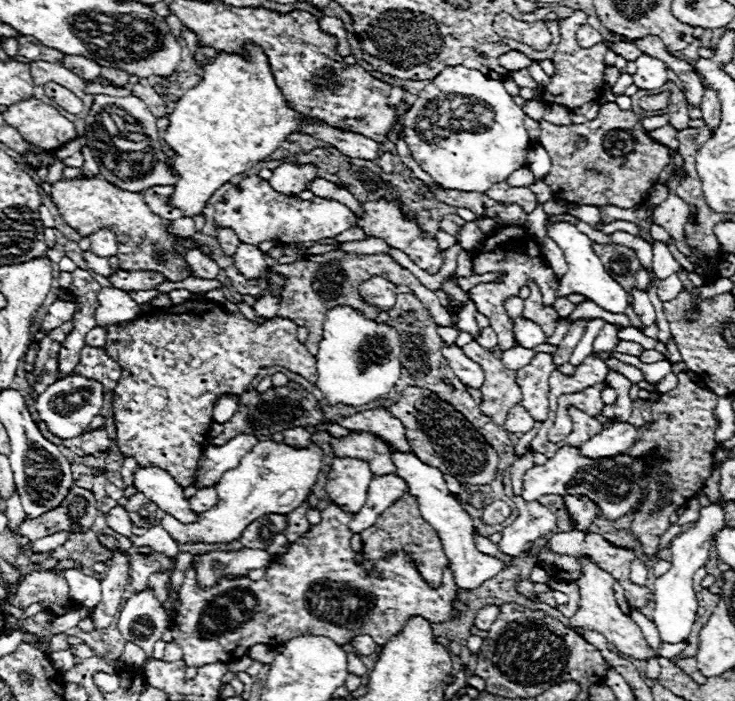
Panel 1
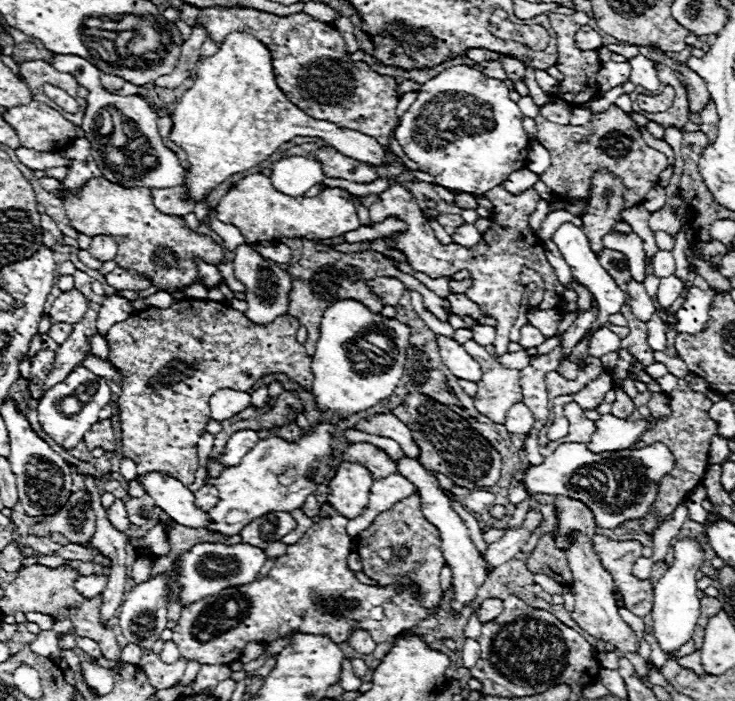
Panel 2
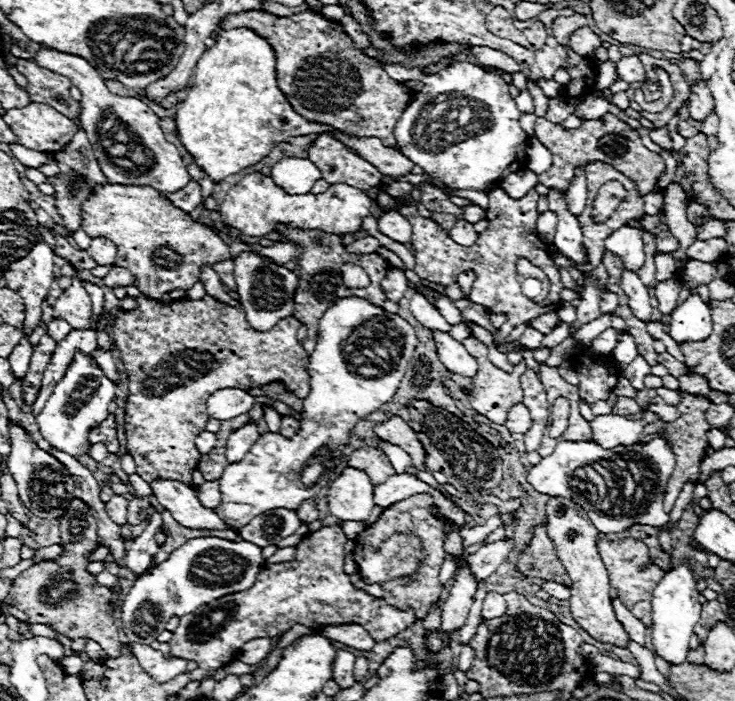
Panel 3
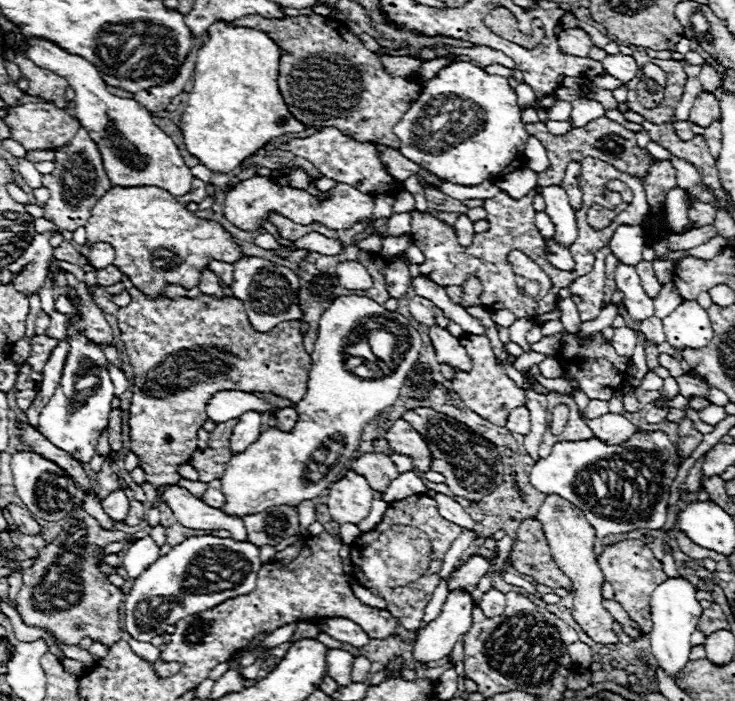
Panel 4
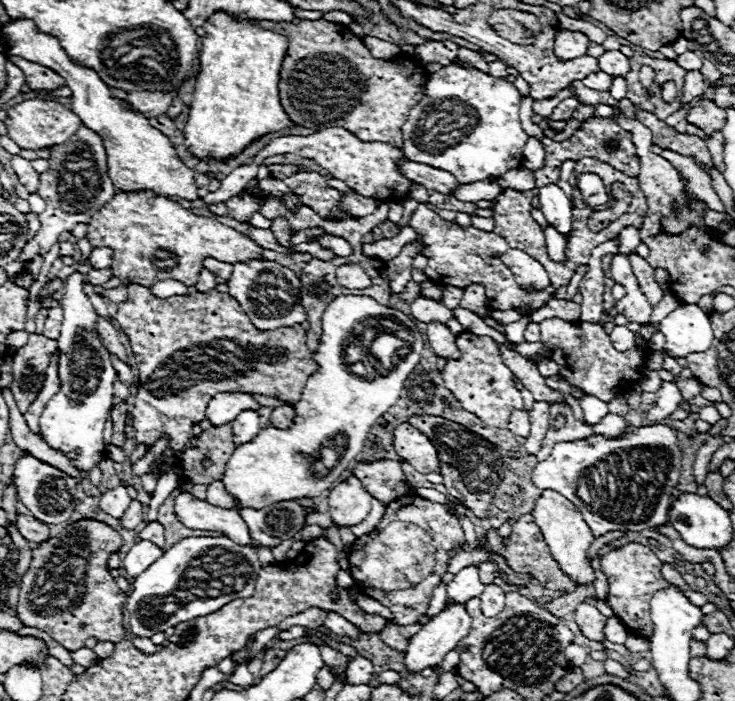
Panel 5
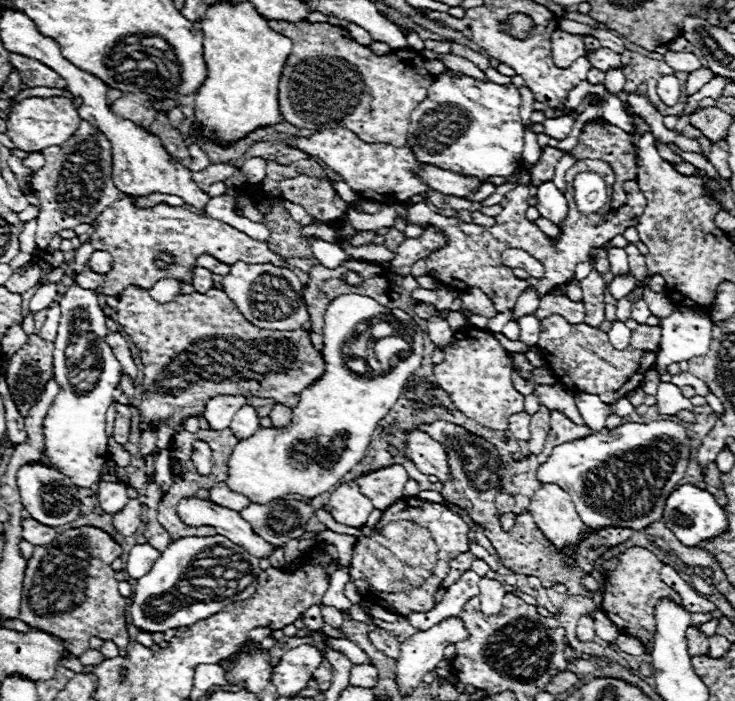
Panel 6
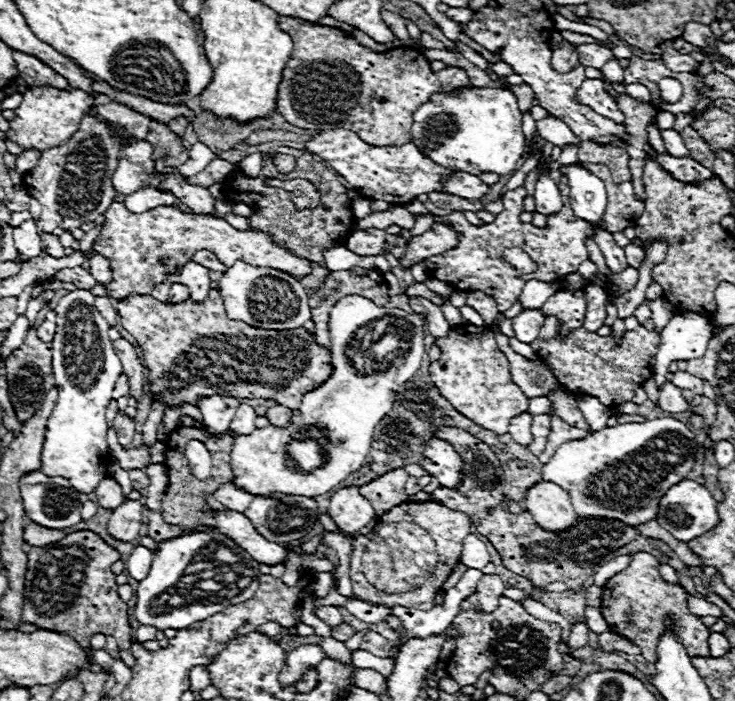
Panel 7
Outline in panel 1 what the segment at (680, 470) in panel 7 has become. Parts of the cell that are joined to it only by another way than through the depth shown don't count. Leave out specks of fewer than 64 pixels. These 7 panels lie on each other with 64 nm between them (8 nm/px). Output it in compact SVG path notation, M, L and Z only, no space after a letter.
M566 446L558 450L556 456L550 458L546 464L534 466L524 474L522 498L525 501L533 501L546 494L584 494L600 506L600 512L604 512L606 518L620 518L626 512L632 512L632 508L636 508L636 504L646 498L642 490L642 480L642 462L630 458L628 454L592 460L580 456L578 448Z

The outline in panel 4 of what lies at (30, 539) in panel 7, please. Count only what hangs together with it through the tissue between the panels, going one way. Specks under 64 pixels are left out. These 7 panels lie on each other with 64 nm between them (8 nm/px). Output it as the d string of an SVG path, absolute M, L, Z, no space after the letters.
M10 504L8 510L10 510L12 520L14 520L14 524L18 526L20 532L24 532L24 534L40 534L40 526L36 524L36 520L32 518L32 514L26 508L20 508L18 504Z

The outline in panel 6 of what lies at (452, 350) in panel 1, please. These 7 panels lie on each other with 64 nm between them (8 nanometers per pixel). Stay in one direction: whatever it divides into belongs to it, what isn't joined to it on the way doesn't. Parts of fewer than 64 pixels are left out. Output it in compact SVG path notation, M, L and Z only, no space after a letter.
M432 316L428 320L428 330L426 332L428 332L428 338L434 342L434 346L440 348L440 350L444 350L444 346L448 346L452 342L450 326L446 324L446 320L442 320L438 316Z

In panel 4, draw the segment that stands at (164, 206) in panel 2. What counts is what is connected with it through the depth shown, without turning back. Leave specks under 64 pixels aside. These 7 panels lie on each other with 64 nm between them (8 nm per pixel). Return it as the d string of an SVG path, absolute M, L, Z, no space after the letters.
M194 178L194 180L192 180L192 192L188 192L188 194L184 194L184 196L178 196L176 200L178 200L182 206L188 206L190 202L200 204L206 196L208 196L208 194L206 194L206 184L204 184L202 180Z

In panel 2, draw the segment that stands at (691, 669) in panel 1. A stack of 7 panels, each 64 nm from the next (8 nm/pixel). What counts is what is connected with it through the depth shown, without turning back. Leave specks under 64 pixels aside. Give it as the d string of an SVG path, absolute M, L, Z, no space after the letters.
M698 650L692 652L692 654L688 654L688 656L682 656L682 658L680 658L680 666L684 666L684 668L692 668L694 672L704 674L704 670L702 670L702 662L700 662L700 652L698 652Z

